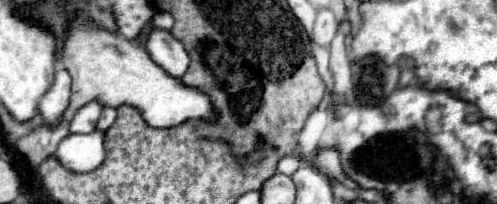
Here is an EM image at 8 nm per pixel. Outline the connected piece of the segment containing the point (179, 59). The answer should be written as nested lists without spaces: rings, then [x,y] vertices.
[[[151,29],[151,35],[145,43],[147,53],[151,55],[151,59],[161,65],[171,77],[183,77],[189,69],[189,55],[183,49],[183,45],[169,33],[169,31],[161,31],[161,29]]]

